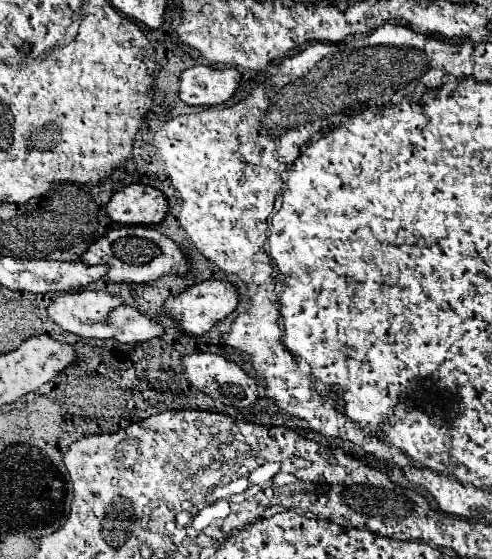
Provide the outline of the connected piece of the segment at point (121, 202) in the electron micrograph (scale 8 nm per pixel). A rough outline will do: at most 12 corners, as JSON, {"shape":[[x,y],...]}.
{"shape":[[130,184],[112,196],[106,214],[116,224],[158,224],[166,198]]}

